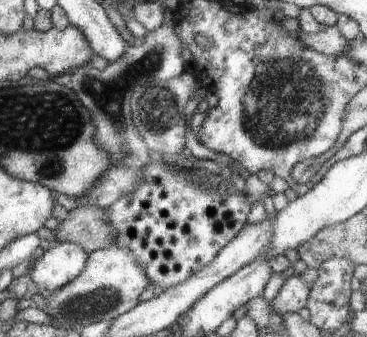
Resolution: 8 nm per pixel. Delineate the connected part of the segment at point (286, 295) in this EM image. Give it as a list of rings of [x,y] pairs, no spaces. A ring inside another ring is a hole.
[[[300,275],[292,276],[282,285],[271,302],[271,308],[284,321],[285,314],[291,314],[291,312],[298,314],[299,310],[307,306],[310,294],[311,285],[305,282]]]

